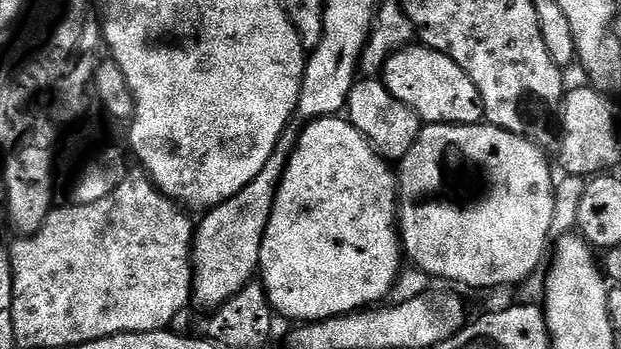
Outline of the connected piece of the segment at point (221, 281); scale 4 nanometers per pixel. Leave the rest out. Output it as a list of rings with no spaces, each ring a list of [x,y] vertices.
[[[285,126],[273,155],[269,155],[269,163],[261,167],[257,179],[253,179],[249,187],[237,191],[233,199],[213,206],[202,214],[203,222],[198,222],[193,246],[193,301],[196,306],[199,304],[206,311],[214,311],[233,295],[237,295],[241,287],[250,284],[254,278],[251,276],[256,276],[263,236],[275,206],[275,193],[279,189],[279,171],[290,159],[287,149],[294,151],[291,141],[299,141],[295,138],[295,129]]]

